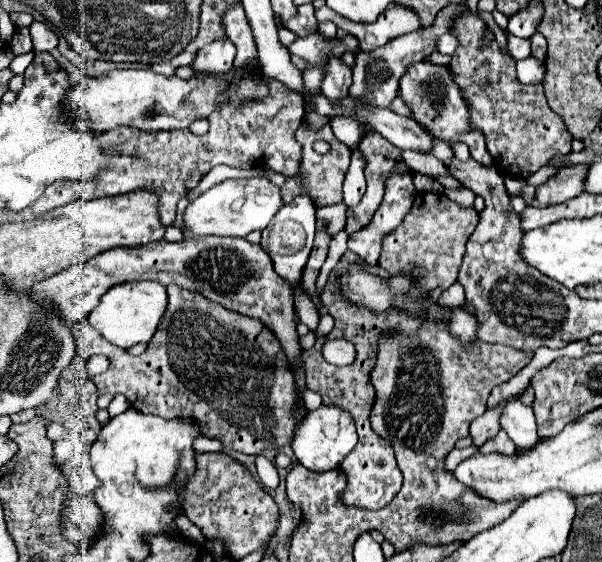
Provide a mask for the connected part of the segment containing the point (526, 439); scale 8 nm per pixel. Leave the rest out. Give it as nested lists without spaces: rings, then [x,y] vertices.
[[[520,400],[506,404],[500,416],[500,424],[520,450],[532,448],[540,440],[534,410],[530,406],[524,406]]]

